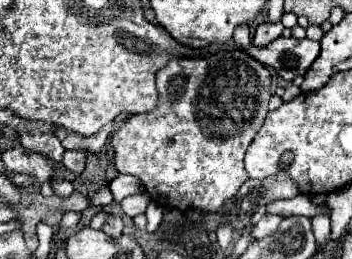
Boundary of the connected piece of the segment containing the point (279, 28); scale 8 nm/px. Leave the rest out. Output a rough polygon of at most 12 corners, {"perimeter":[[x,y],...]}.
{"perimeter":[[262,23],[258,25],[252,41],[264,47],[278,39],[284,25]]}

